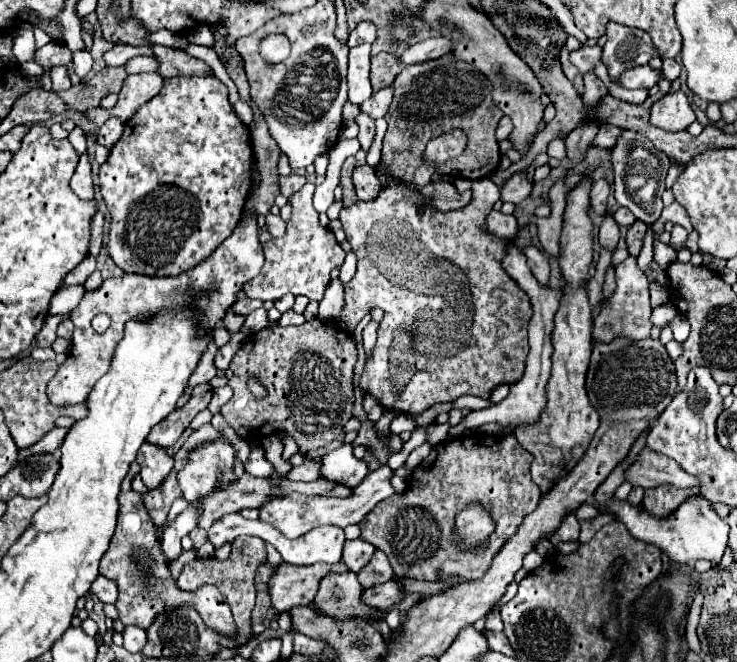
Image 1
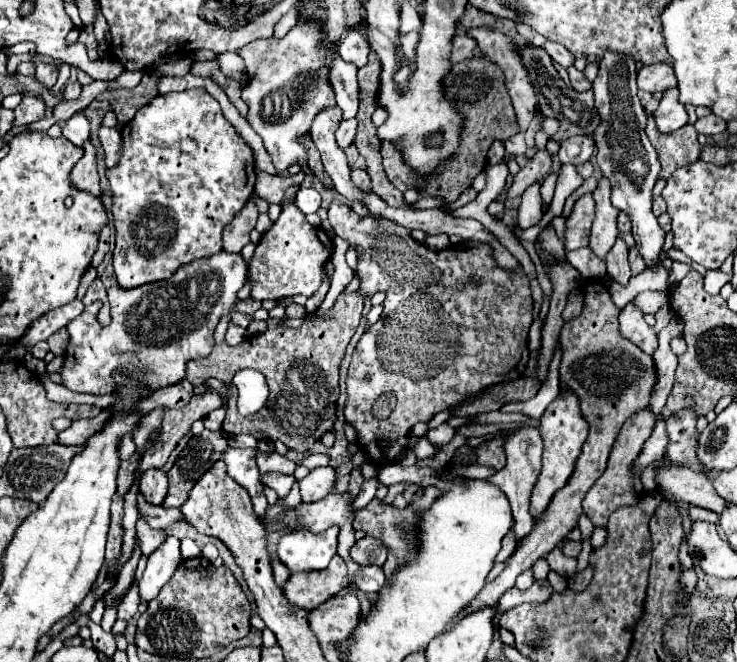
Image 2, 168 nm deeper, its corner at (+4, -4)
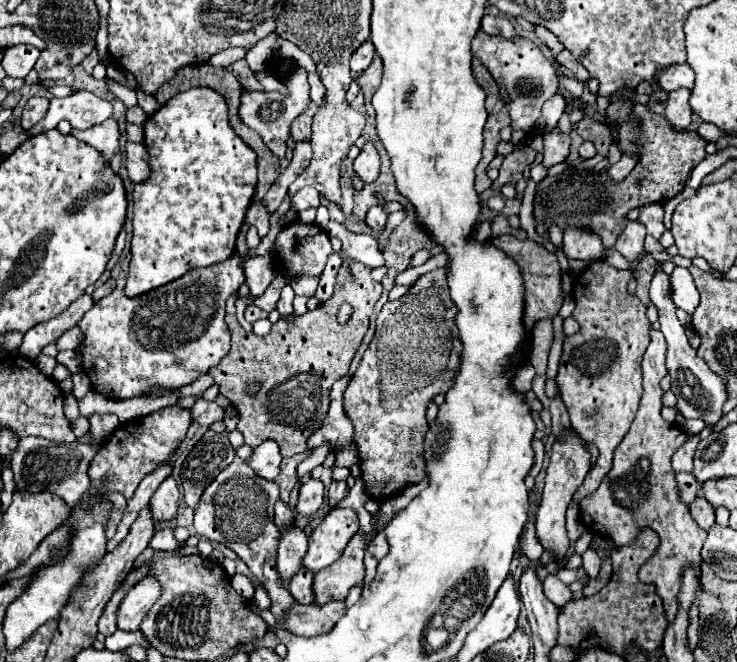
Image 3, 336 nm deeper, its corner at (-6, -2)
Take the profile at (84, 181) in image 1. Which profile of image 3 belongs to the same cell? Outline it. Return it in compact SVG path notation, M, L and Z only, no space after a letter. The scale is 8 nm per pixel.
M108 118L102 124L96 124L88 130L80 130L80 132L72 132L78 140L94 146L96 150L100 150L106 158L106 162L118 172L122 166L122 156L120 156L120 126L116 122L116 118Z

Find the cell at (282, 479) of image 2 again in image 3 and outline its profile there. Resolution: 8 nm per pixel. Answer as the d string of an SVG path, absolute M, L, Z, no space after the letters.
M266 440L254 448L252 456L246 460L246 464L262 478L274 480L280 474L280 448L273 440Z

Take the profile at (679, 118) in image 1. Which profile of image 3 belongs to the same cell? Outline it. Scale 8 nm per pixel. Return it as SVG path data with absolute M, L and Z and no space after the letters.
M680 88L680 90L674 90L674 92L668 94L666 118L678 130L686 128L690 124L690 118L692 118L692 110L690 110L688 98L690 98L690 90L688 88Z

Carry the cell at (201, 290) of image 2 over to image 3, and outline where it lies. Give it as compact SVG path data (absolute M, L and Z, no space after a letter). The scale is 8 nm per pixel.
M234 254L222 264L196 268L178 280L142 296L128 298L122 290L116 288L98 300L94 308L88 310L78 322L78 328L84 332L84 342L80 344L82 372L90 378L92 390L114 400L128 400L150 394L152 388L182 388L194 382L198 376L206 374L230 350L230 332L224 322L224 304L242 282L244 270L240 268L240 256Z

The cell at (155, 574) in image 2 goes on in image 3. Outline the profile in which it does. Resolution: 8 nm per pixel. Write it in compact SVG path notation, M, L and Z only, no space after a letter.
M154 578L140 580L136 586L130 588L130 592L122 598L118 606L118 618L116 626L124 632L136 632L140 628L142 618L150 610L150 606L160 596L160 584Z

